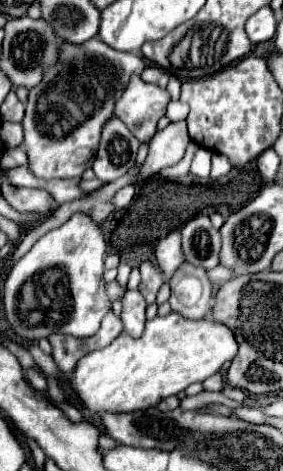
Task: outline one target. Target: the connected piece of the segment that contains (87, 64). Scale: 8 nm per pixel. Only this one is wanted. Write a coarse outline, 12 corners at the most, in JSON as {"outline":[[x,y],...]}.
{"outline":[[99,37],[61,43],[29,89],[37,179],[93,165],[143,57]]}

